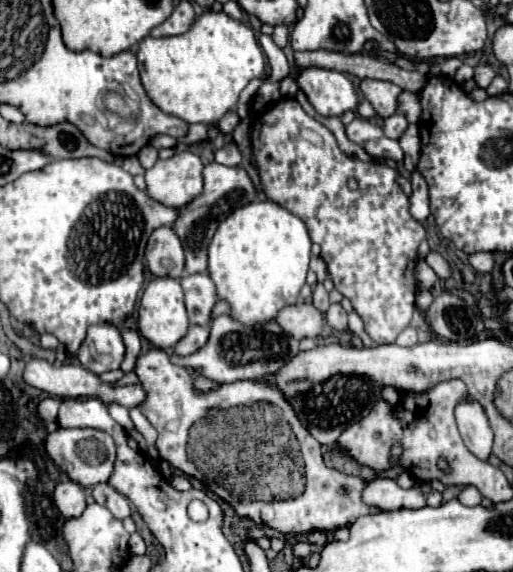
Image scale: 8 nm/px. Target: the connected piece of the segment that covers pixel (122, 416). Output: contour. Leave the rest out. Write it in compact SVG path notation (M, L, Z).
M113 403L113 405L109 405L109 413L111 413L111 417L113 417L121 427L125 427L125 429L135 429L135 425L133 425L133 421L131 421L131 417L129 417L129 409Z

